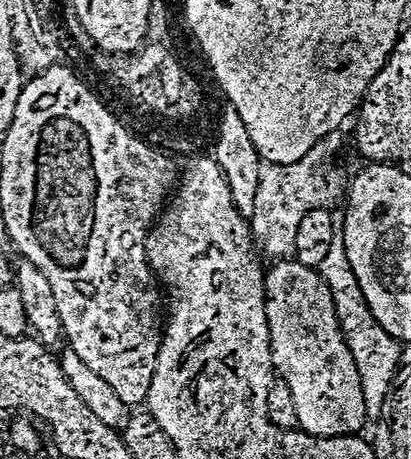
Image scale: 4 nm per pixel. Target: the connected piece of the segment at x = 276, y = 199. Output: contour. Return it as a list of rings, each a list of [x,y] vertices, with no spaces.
[[[335,136],[324,137],[302,159],[293,165],[285,165],[275,171],[265,172],[258,183],[258,195],[254,195],[254,211],[250,214],[250,236],[261,254],[274,259],[293,256],[294,235],[298,235],[298,223],[310,211],[325,208],[328,201],[328,169],[336,165],[336,152],[340,145]]]

